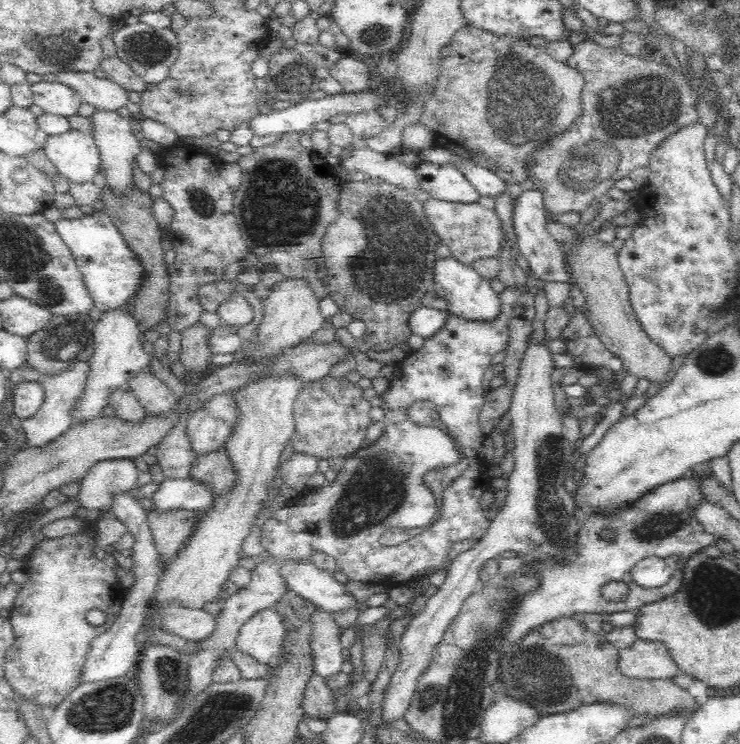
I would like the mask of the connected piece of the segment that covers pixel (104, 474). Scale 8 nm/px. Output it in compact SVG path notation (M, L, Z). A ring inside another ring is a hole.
M114 459L97 462L81 478L77 501L90 510L109 510L113 496L135 488L138 467L133 459Z

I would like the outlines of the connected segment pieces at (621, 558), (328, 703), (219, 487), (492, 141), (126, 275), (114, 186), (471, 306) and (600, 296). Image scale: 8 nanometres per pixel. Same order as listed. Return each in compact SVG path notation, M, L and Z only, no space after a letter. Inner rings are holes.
M692 474L689 478L680 477L644 493L631 507L612 514L592 513L587 516L577 532L575 539L577 557L571 563L532 561L532 566L539 572L539 577L532 578L530 575L528 577L540 583L540 587L518 598L520 604L516 605L514 611L510 611L508 617L510 620L508 634L497 642L498 646L506 646L521 640L530 630L561 617L572 618L574 614L582 613L607 616L612 613L633 611L650 602L658 602L676 594L684 582L683 568L685 562L691 558L691 554L702 553L706 546L716 546L716 541L719 539L718 536L704 530L693 515L693 508L705 499L699 489L700 481L701 478L697 474ZM604 529L611 529L615 534L611 541L604 541L599 537L598 534ZM650 555L658 555L662 559L675 558L676 568L667 584L656 588L644 588L632 580L631 568ZM610 580L626 582L630 588L628 597L619 602L604 599L600 590Z
M313 673L309 678L304 696L302 709L306 720L308 716L320 720L328 720L335 713L336 701L332 698L332 690L328 688L325 678Z
M220 445L215 451L199 454L191 466L190 477L208 486L213 501L226 489L231 489L236 484L235 471L225 445Z
M468 24L464 25L458 32L455 32L451 36L449 45L452 48L452 53L448 54L448 57L441 59L438 70L440 74L438 74L438 80L436 80L432 96L427 98L423 106L421 124L425 125L426 129L435 135L436 145L444 146L444 148L451 153L494 172L502 181L506 181L506 183L521 184L530 178L528 163L530 162L530 158L532 158L532 154L534 154L538 148L546 146L552 138L556 138L556 136L568 132L570 125L574 124L574 122L580 118L582 111L580 97L585 83L584 77L580 72L576 71L576 69L568 66L568 63L560 62L552 58L552 55L547 53L545 46L530 45L529 39L500 37L494 33L490 33L490 31L485 31Z
M86 210L80 218L68 219L61 217L55 222L55 227L57 234L62 238L62 241L68 246L75 258L87 291L93 298L93 306L102 313L126 306L127 302L139 289L143 279L144 267L142 267L134 252L130 250L128 244L124 241L113 220L102 210Z
M96 107L96 112L90 118L94 125L91 136L94 138L94 143L96 143L96 147L99 150L102 162L100 164L98 183L109 186L114 194L124 194L132 186L134 159L140 154L140 150L144 148L142 140L132 130L131 122L126 120L124 116L117 114L117 112L100 110Z
M437 258L434 266L433 290L447 302L447 311L468 320L491 321L499 315L500 299L486 279L478 274L472 266L465 266L456 258Z
M596 235L585 236L576 247L572 241L573 238L567 241L563 248L568 252L568 264L572 269L573 280L586 299L586 316L593 324L598 338L614 356L621 360L621 366L628 375L636 376L640 380L646 378L651 384L668 385L675 374L672 370L672 357L652 342L642 330L632 310L629 288L618 263L619 251L612 244L600 242Z

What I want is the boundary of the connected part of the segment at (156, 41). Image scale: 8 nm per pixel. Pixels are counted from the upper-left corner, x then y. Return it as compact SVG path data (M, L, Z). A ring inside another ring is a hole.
M142 22L124 25L114 34L113 41L115 42L115 54L150 84L164 80L168 76L172 63L179 55L178 39L170 27L155 29Z

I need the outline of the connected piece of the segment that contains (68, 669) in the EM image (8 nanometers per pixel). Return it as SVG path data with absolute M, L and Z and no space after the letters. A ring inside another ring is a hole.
M84 528L69 538L45 538L37 541L31 551L22 560L23 572L28 574L30 582L22 585L18 596L10 608L9 620L12 624L14 641L8 648L4 662L4 676L19 699L32 701L46 708L56 708L66 695L80 682L80 674L91 648L91 642L100 634L107 632L121 614L121 603L124 589L119 587L116 577L116 558L112 546L105 550L105 557L97 559L92 553L96 544L95 530ZM91 610L102 611L107 620L102 626L92 626L86 621L86 615Z

